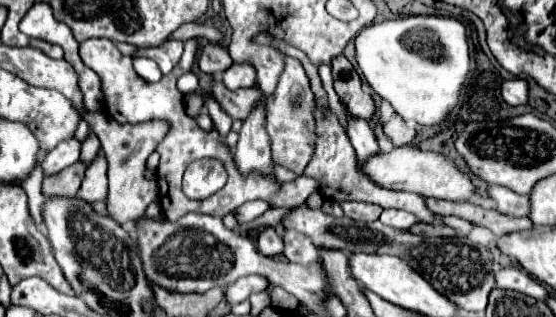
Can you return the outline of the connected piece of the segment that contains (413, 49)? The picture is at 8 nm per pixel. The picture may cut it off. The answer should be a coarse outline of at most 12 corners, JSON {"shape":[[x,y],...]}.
{"shape":[[454,17],[362,29],[356,61],[404,121],[442,125],[470,73]]}

